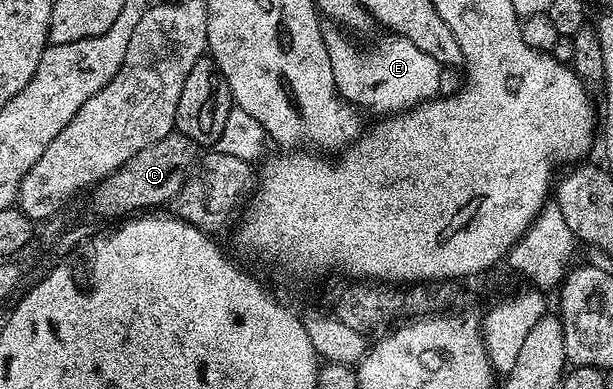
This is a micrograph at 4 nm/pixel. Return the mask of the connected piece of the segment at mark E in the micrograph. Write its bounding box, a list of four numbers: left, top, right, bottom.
[331,26,443,116]

